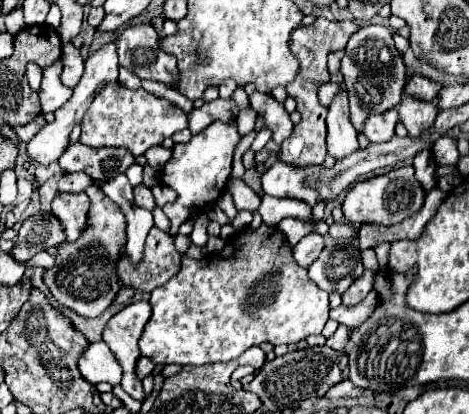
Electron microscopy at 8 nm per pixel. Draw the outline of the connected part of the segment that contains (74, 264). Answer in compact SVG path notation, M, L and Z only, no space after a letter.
M96 184L88 186L86 194L90 198L88 230L84 230L76 242L58 246L56 266L44 272L44 280L60 304L72 308L80 316L96 318L112 304L114 294L120 288L116 278L116 256L120 256L120 250L126 244L126 222L122 210L100 194Z

